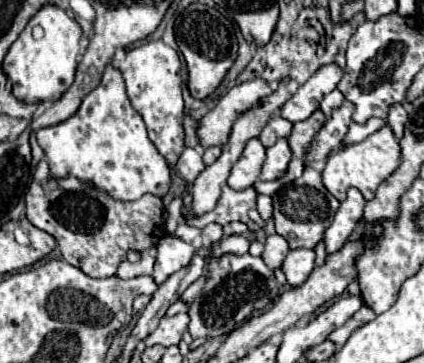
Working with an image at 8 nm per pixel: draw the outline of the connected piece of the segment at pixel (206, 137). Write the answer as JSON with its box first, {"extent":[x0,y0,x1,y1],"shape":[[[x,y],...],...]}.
{"extent":[197,79,269,149],"shape":[[[261,79],[235,85],[217,101],[217,107],[213,107],[207,115],[199,119],[197,137],[201,147],[207,149],[213,145],[225,145],[235,119],[253,105],[257,105],[259,99],[263,99],[269,93],[269,85]]]}

